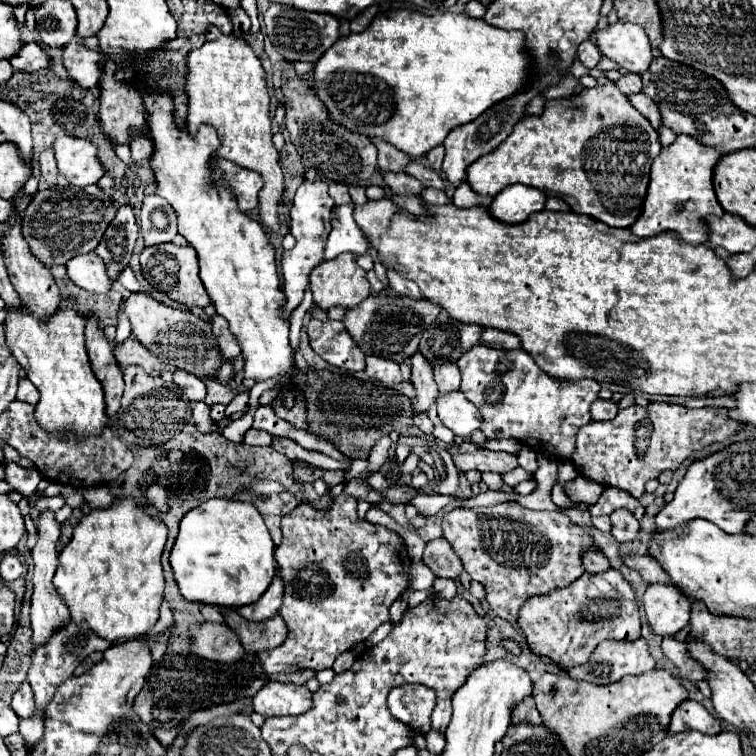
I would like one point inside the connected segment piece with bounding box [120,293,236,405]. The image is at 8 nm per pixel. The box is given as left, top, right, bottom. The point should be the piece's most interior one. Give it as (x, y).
(176, 336)

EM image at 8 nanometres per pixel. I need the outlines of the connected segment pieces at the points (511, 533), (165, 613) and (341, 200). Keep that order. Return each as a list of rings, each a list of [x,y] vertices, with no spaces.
[[[514,501],[492,507],[452,509],[442,517],[442,531],[470,577],[486,587],[490,609],[512,625],[516,625],[518,611],[526,599],[546,595],[556,587],[568,587],[578,579],[584,573],[580,555],[584,549],[596,547],[590,535],[564,513],[532,511]]]
[[[166,599],[163,600],[160,606],[160,616],[157,623],[154,625],[152,630],[148,634],[158,634],[166,630],[166,627],[169,627],[174,623],[173,613],[170,610],[169,603]]]
[[[330,183],[330,197],[334,199],[336,205],[344,205],[350,203],[350,195],[348,195],[348,185],[340,185],[340,183]]]

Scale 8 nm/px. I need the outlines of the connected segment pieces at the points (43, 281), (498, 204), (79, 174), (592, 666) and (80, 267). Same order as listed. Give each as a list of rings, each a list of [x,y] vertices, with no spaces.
[[[16,213],[8,219],[8,223],[12,225],[12,229],[10,229],[8,235],[2,237],[2,245],[4,245],[4,263],[8,267],[10,281],[16,289],[16,293],[20,295],[24,309],[28,313],[32,313],[32,317],[36,317],[40,321],[42,319],[48,321],[50,317],[54,317],[54,313],[58,311],[58,307],[62,303],[62,297],[58,293],[58,285],[56,285],[50,269],[30,253],[30,247],[28,247],[28,243],[24,241],[24,237],[20,233],[20,221],[16,221]]]
[[[512,185],[506,187],[504,191],[500,191],[492,205],[490,205],[490,213],[492,217],[516,225],[528,219],[530,213],[542,211],[546,203],[546,193],[536,189],[536,187],[524,187],[524,185]]]
[[[62,135],[54,139],[52,147],[56,153],[58,171],[70,181],[70,185],[94,185],[104,175],[104,169],[96,157],[96,147],[92,143]]]
[[[644,639],[636,643],[604,641],[584,665],[566,669],[568,677],[594,685],[610,685],[626,675],[642,675],[654,669],[654,659],[648,653]]]
[[[92,253],[76,255],[66,263],[68,277],[82,289],[92,293],[108,293],[112,289],[112,279],[108,275],[106,263]]]

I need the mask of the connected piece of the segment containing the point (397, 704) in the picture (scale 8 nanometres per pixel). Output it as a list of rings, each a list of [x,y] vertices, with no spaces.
[[[400,685],[394,687],[388,695],[390,713],[410,727],[416,727],[420,733],[428,733],[430,713],[434,705],[436,695],[424,685]]]

